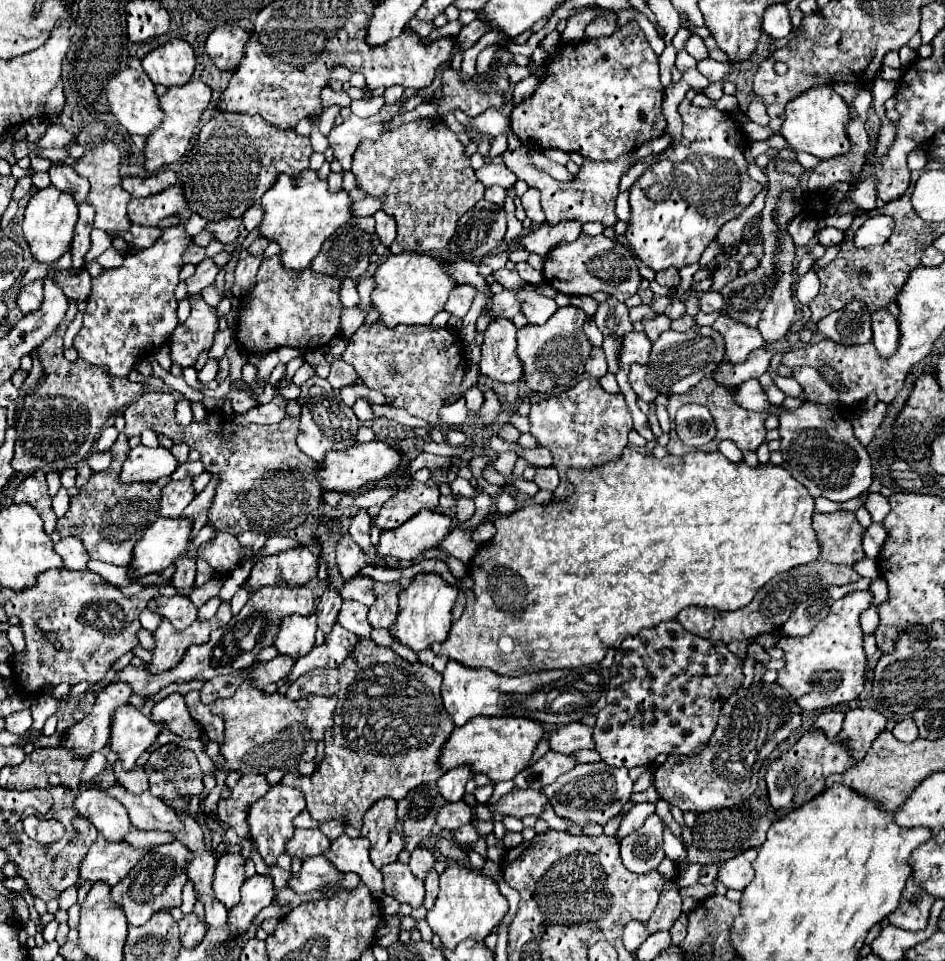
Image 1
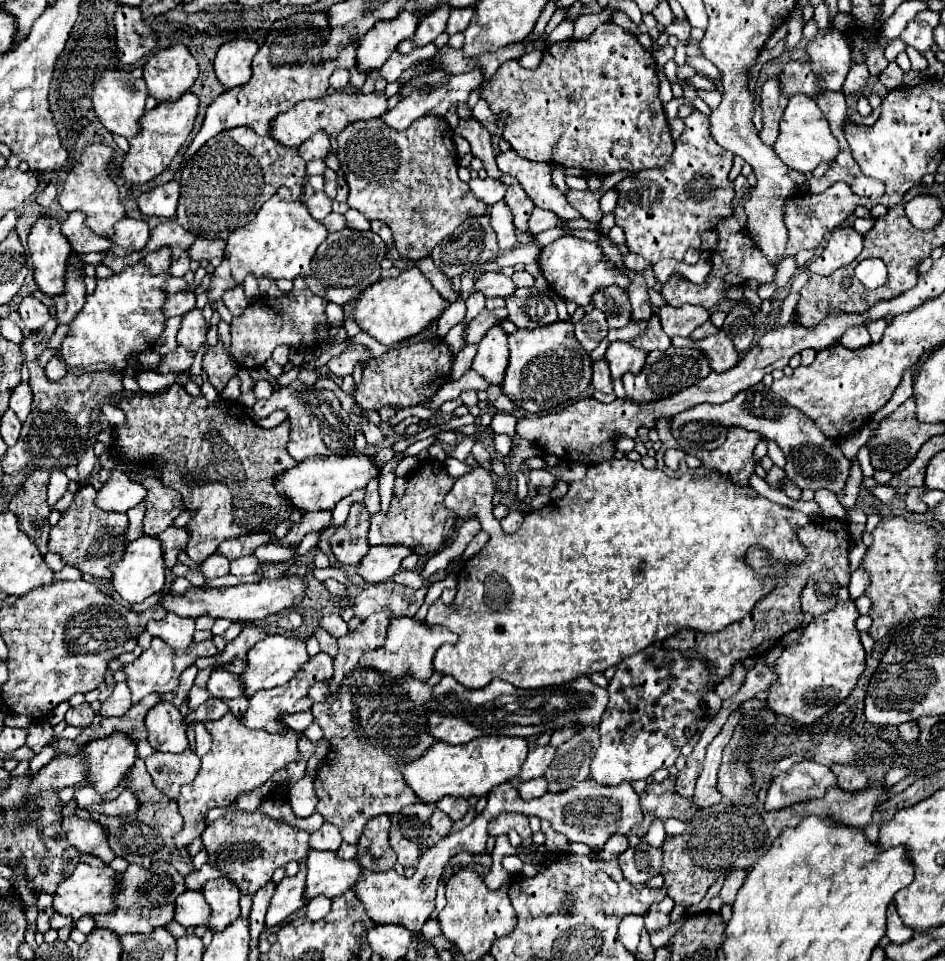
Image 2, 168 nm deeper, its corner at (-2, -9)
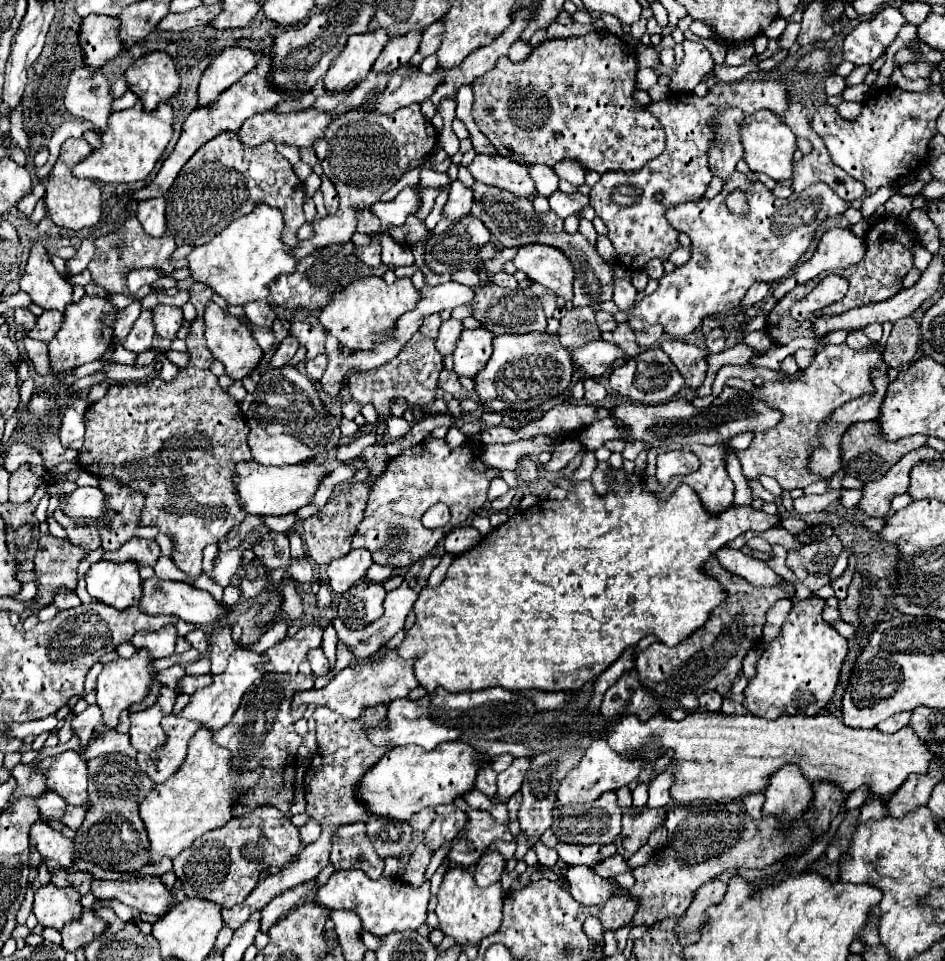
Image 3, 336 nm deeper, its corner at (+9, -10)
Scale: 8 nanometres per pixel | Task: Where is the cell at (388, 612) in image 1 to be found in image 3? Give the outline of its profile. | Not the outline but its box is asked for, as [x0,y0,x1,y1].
[338,582,386,630]

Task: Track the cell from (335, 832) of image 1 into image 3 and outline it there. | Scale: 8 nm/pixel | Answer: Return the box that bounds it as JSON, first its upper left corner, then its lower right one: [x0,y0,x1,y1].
[300,818,322,846]

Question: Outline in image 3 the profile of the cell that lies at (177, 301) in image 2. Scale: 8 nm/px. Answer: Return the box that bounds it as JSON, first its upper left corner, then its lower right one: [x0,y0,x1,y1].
[124,310,154,354]

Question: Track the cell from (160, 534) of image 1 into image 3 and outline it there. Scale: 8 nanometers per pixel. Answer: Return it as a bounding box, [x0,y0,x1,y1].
[86,560,142,610]

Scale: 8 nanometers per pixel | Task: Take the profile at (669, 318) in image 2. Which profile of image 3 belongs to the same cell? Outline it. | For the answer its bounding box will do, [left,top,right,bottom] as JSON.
[636,324,664,348]

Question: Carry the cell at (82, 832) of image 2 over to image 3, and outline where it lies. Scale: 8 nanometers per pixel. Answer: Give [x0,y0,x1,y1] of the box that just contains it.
[30,820,76,868]

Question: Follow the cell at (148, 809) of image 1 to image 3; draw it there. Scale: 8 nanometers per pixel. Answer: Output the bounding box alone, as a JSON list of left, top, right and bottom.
[40,792,66,820]

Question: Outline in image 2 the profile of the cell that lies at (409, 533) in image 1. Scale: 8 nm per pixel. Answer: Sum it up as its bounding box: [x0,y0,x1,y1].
[355,545,413,583]

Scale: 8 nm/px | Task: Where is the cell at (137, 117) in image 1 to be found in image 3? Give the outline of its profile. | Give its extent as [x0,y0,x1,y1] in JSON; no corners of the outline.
[64,68,114,130]

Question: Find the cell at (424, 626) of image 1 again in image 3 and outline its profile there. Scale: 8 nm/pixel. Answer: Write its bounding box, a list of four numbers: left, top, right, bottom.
[292,648,418,718]

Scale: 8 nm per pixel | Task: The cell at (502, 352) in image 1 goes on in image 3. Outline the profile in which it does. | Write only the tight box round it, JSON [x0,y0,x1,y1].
[452,328,494,378]

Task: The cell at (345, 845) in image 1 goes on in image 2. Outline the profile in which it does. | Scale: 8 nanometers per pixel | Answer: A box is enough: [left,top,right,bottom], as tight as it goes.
[305,851,361,901]

